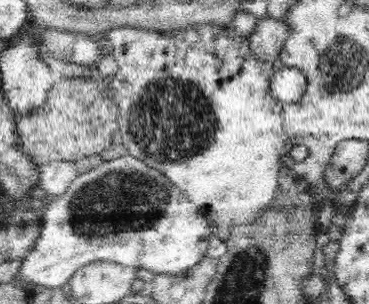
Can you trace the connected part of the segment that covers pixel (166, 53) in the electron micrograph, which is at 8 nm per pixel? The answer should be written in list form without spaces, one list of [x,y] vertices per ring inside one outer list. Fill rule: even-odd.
[[[198,23],[198,25],[172,29],[172,31],[156,31],[155,29],[120,25],[120,27],[106,29],[101,33],[112,44],[112,54],[118,66],[111,85],[114,87],[120,105],[119,132],[122,135],[122,147],[127,150],[127,154],[144,161],[149,167],[166,175],[174,185],[181,187],[189,200],[193,201],[200,208],[201,213],[206,215],[210,225],[212,223],[214,225],[216,223],[252,223],[272,203],[272,199],[275,197],[274,193],[278,191],[280,172],[285,166],[283,161],[286,145],[283,125],[283,107],[285,105],[272,96],[272,88],[270,88],[271,79],[280,65],[277,62],[260,60],[251,50],[249,36],[237,33],[231,24]]]

